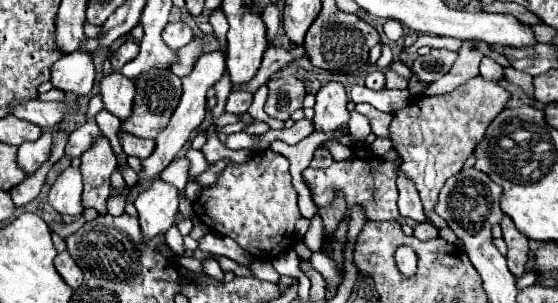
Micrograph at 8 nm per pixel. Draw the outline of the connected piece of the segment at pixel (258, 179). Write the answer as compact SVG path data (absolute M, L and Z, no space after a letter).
M265 149L255 153L247 163L229 163L217 181L205 187L193 201L193 209L209 231L235 239L239 247L255 259L273 261L293 243L295 221L301 217L297 197L289 175L289 161Z

